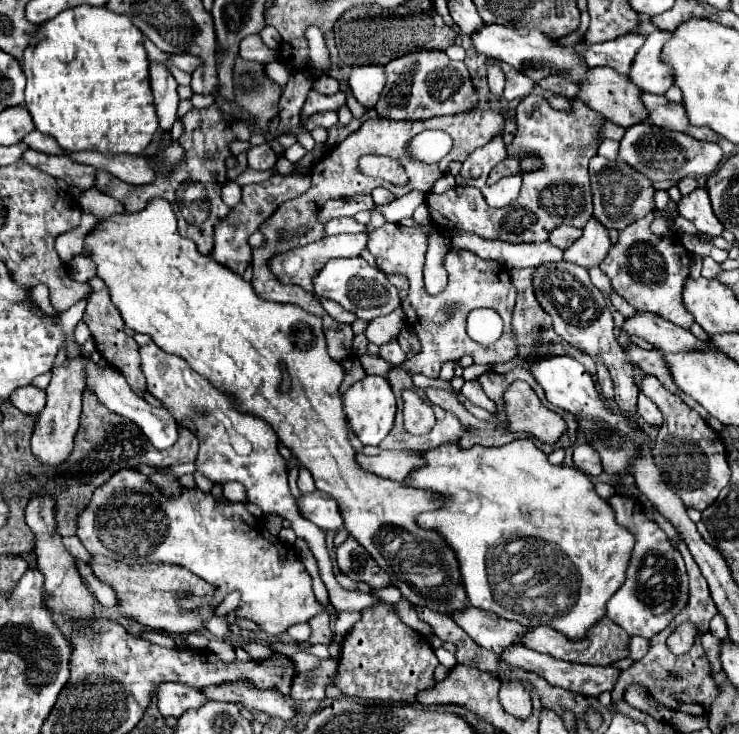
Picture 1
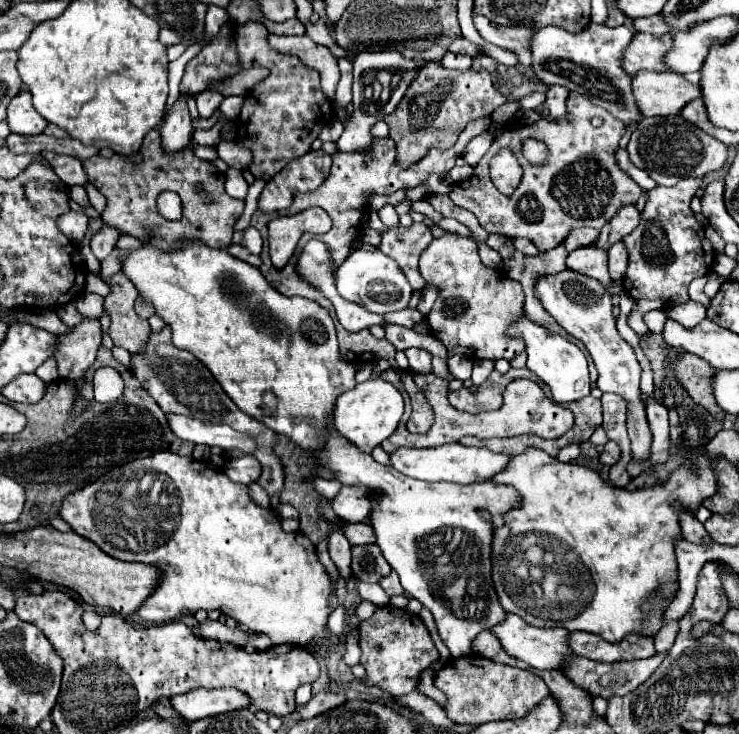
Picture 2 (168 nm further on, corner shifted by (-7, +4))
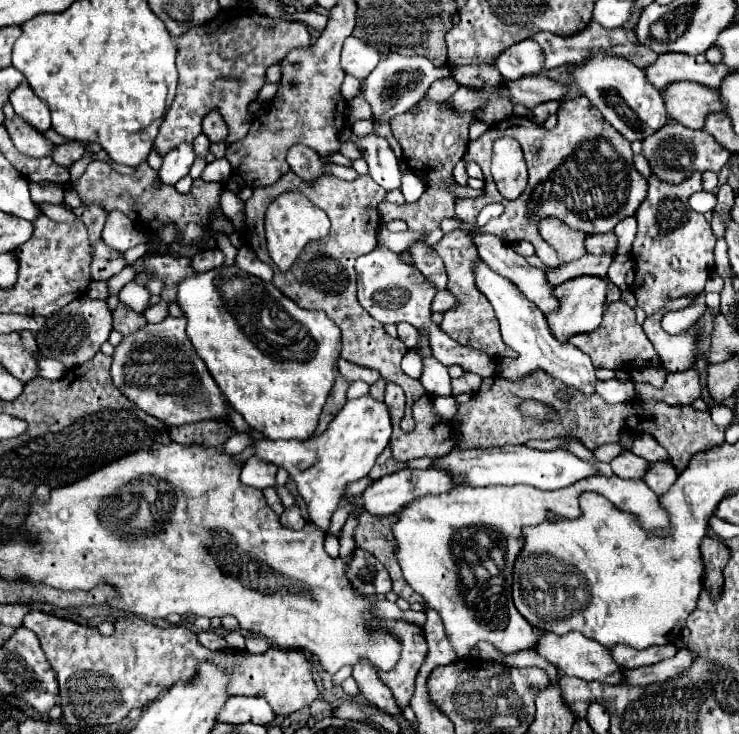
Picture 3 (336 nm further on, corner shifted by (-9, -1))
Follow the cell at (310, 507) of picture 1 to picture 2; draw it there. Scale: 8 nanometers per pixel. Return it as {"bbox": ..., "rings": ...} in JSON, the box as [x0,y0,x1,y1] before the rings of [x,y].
{"bbox":[331,487,373,523],"rings":[[[343,487],[331,501],[331,507],[341,521],[359,523],[369,519],[369,507],[373,507],[373,499],[369,499],[369,491],[365,491],[365,487]]]}

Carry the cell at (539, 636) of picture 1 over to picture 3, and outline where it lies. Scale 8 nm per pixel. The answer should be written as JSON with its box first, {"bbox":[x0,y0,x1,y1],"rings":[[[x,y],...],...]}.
{"bbox":[609,644,677,668],"rings":[[[665,644],[665,646],[651,646],[645,650],[635,650],[635,648],[627,648],[627,646],[613,646],[609,648],[611,658],[623,666],[623,668],[639,668],[639,666],[649,666],[655,664],[657,660],[665,660],[671,658],[677,648],[673,644]]]}

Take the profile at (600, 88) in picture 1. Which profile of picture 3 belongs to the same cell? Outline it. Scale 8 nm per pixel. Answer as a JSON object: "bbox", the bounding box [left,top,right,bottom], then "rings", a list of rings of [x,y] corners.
{"bbox":[661,82,723,128],"rings":[[[671,82],[661,90],[661,98],[671,120],[689,128],[703,128],[707,112],[723,110],[719,92],[695,82]]]}

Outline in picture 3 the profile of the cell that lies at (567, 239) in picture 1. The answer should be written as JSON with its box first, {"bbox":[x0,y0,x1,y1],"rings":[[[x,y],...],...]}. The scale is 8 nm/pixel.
{"bbox":[585,232,617,254],"rings":[[[613,232],[607,234],[591,234],[585,238],[585,248],[589,254],[615,254],[617,238]]]}

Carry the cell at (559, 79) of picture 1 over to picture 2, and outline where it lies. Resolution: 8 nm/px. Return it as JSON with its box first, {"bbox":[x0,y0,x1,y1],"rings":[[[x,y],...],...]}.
{"bbox":[543,85,569,119],"rings":[[[551,85],[551,87],[549,87],[547,99],[545,99],[543,107],[549,111],[549,115],[551,115],[553,119],[565,117],[565,113],[567,113],[567,107],[565,107],[567,95],[569,95],[569,89],[565,89],[565,87],[561,87],[561,85]]]}

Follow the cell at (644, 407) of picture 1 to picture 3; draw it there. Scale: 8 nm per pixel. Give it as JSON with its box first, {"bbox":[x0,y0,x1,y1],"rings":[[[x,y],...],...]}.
{"bbox":[645,460,677,494],"rings":[[[669,460],[665,462],[657,462],[657,464],[649,464],[651,468],[647,470],[645,474],[645,482],[647,486],[657,492],[657,494],[663,494],[665,490],[671,488],[671,484],[677,480],[677,468],[673,464],[669,464]]]}

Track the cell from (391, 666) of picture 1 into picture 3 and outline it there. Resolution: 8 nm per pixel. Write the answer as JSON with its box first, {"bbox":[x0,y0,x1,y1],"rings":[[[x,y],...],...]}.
{"bbox":[367,620,427,708],"rings":[[[367,620],[371,630],[385,630],[391,632],[399,642],[401,642],[401,658],[397,662],[397,666],[389,672],[379,670],[379,680],[391,688],[393,698],[397,700],[397,704],[403,708],[405,704],[409,704],[411,696],[413,696],[413,688],[415,688],[415,676],[419,672],[419,666],[423,664],[425,656],[427,656],[427,642],[423,636],[423,628],[411,622],[381,622],[381,620]]]}

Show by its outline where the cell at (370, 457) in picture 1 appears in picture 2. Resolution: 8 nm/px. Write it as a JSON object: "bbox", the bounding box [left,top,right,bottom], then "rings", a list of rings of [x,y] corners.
{"bbox":[391,443,511,485],"rings":[[[453,443],[453,445],[441,445],[441,447],[431,447],[431,449],[409,449],[409,447],[401,447],[391,455],[391,465],[403,473],[409,475],[413,479],[421,479],[421,481],[451,481],[451,483],[461,483],[461,485],[469,485],[469,483],[481,483],[481,481],[489,481],[491,475],[501,473],[507,463],[509,463],[511,455],[505,453],[493,453],[487,447],[465,447],[461,443]]]}

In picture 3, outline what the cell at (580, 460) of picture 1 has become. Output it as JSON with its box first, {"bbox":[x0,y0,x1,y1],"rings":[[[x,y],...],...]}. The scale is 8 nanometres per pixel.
{"bbox":[611,452,649,480],"rings":[[[623,452],[619,454],[615,460],[611,460],[611,468],[619,478],[629,478],[629,480],[641,480],[645,470],[647,470],[649,462],[645,462],[643,458],[635,456],[633,452]]]}

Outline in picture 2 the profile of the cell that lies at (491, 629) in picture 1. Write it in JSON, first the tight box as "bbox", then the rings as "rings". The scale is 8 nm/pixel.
{"bbox":[491,615,573,671],"rings":[[[507,615],[507,619],[503,623],[499,623],[499,625],[495,625],[491,631],[499,637],[499,641],[503,643],[503,647],[505,647],[505,651],[509,655],[513,655],[513,657],[529,663],[535,669],[545,669],[545,671],[561,669],[573,657],[573,651],[567,645],[569,631],[565,631],[565,627],[539,629],[539,627],[533,627],[533,625],[525,623],[517,615]]]}

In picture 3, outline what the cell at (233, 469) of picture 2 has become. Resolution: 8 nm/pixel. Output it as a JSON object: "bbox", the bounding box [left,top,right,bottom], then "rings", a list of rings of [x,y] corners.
{"bbox":[241,456,275,488],"rings":[[[257,456],[249,458],[241,470],[241,482],[245,486],[251,486],[251,488],[269,488],[269,486],[275,486],[275,464],[267,464],[263,460],[259,460]]]}

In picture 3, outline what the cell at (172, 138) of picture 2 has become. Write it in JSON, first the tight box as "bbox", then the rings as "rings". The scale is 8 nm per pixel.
{"bbox":[159,142,195,184],"rings":[[[183,142],[177,148],[169,150],[163,156],[163,166],[159,170],[161,182],[163,184],[175,184],[183,176],[187,176],[193,160],[195,160],[195,150],[193,150],[193,146],[189,142]]]}

